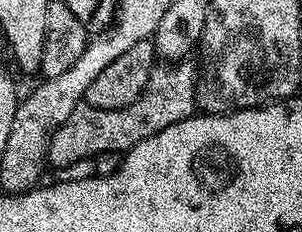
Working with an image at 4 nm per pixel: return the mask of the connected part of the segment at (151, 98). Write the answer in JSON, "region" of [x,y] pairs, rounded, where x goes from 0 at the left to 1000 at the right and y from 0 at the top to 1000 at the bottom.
{"region":[[[609,254],[543,276],[500,319],[487,388],[440,448],[397,470],[315,470],[275,444],[215,513],[215,530],[169,586],[156,634],[159,698],[209,728],[245,694],[275,694],[285,677],[315,677],[325,659],[384,659],[404,668],[440,638],[467,599],[493,599],[493,582],[520,582],[520,565],[546,565],[546,547],[573,547],[573,530],[599,530],[649,483],[646,371],[652,297]]]}

